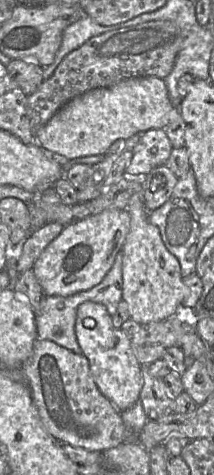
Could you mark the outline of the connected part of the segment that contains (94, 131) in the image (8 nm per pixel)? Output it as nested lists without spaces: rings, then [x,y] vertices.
[[[155,76],[133,77],[109,87],[89,90],[67,102],[36,132],[36,142],[67,160],[106,155],[113,142],[127,140],[151,129],[164,129],[172,105],[164,79]]]

